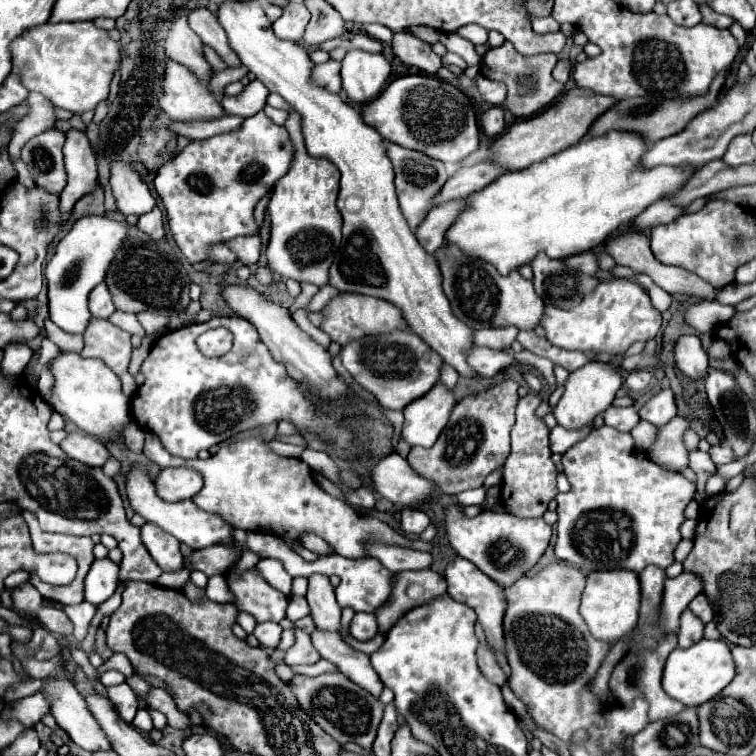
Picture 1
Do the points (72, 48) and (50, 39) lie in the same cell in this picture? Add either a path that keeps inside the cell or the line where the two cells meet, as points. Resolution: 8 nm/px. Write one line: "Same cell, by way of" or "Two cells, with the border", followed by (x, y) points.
Same cell, by way of (61, 39)

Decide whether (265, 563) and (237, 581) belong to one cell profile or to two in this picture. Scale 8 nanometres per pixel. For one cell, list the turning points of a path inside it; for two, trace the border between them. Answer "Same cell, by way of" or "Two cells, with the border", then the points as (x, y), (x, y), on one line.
Two cells, with the border (256, 567), (258, 567), (260, 574), (262, 574), (262, 578), (270, 586), (280, 590), (285, 595), (289, 595)

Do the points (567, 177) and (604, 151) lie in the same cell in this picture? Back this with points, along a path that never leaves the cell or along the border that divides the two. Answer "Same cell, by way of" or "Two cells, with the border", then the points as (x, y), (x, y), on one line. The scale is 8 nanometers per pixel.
Same cell, by way of (587, 170)

